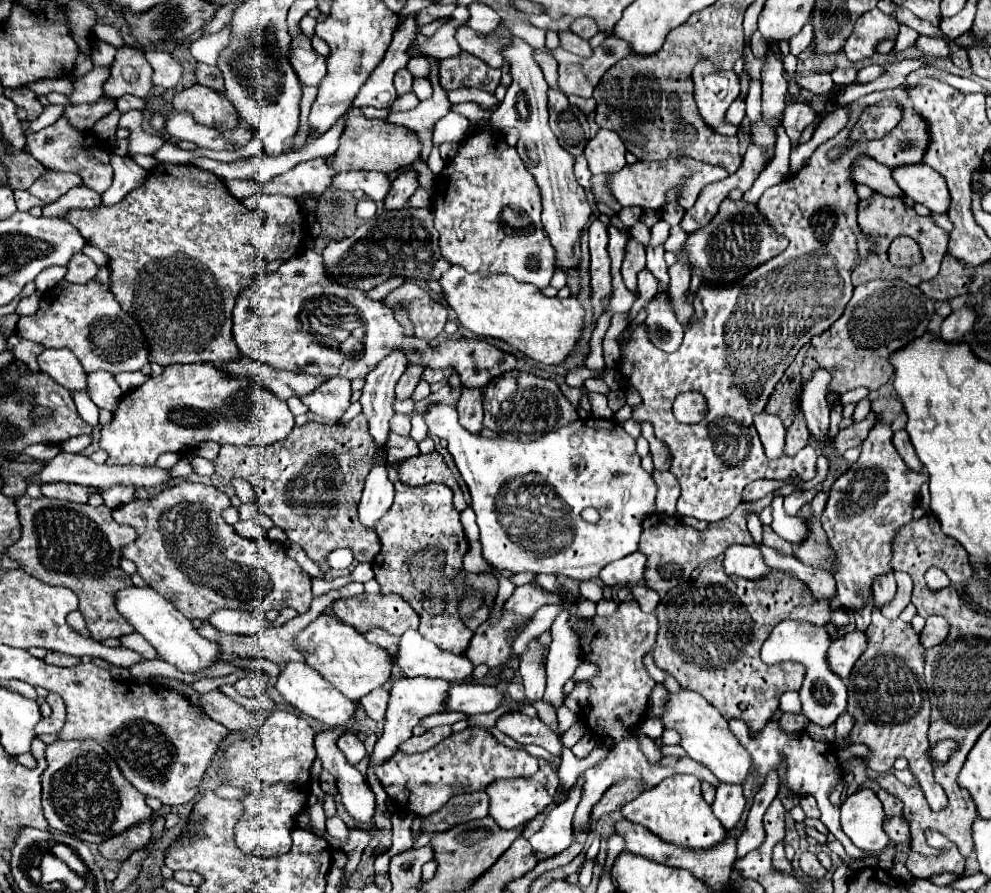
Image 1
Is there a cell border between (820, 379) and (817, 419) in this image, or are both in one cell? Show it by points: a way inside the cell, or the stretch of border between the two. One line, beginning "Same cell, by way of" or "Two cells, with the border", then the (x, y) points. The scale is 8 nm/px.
Same cell, by way of (816, 413)

